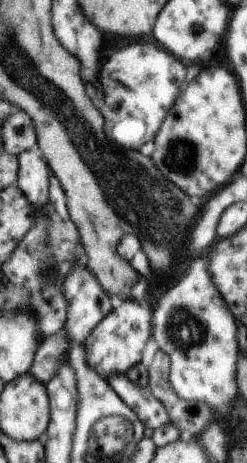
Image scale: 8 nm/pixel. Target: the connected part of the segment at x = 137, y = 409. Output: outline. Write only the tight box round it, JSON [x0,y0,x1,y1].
[106,373,170,430]

